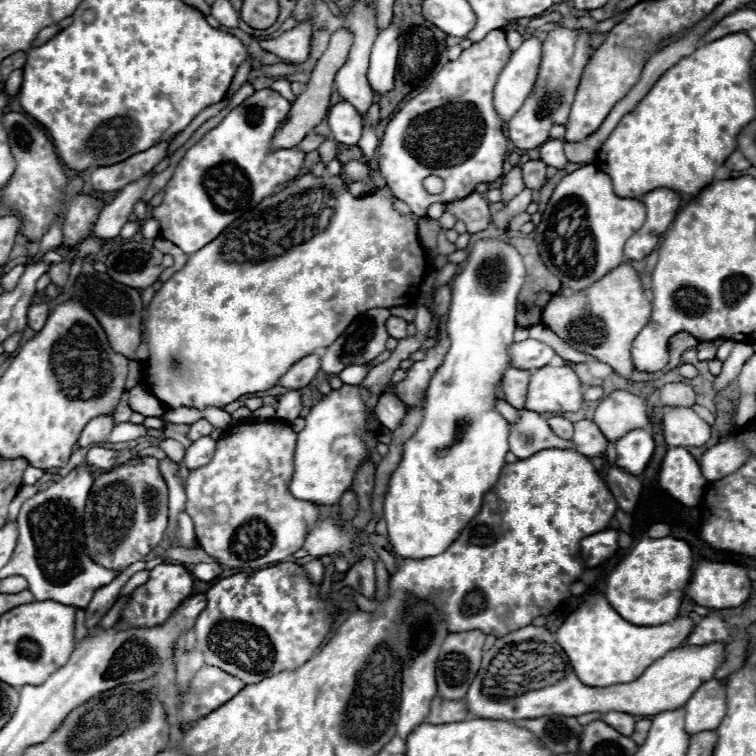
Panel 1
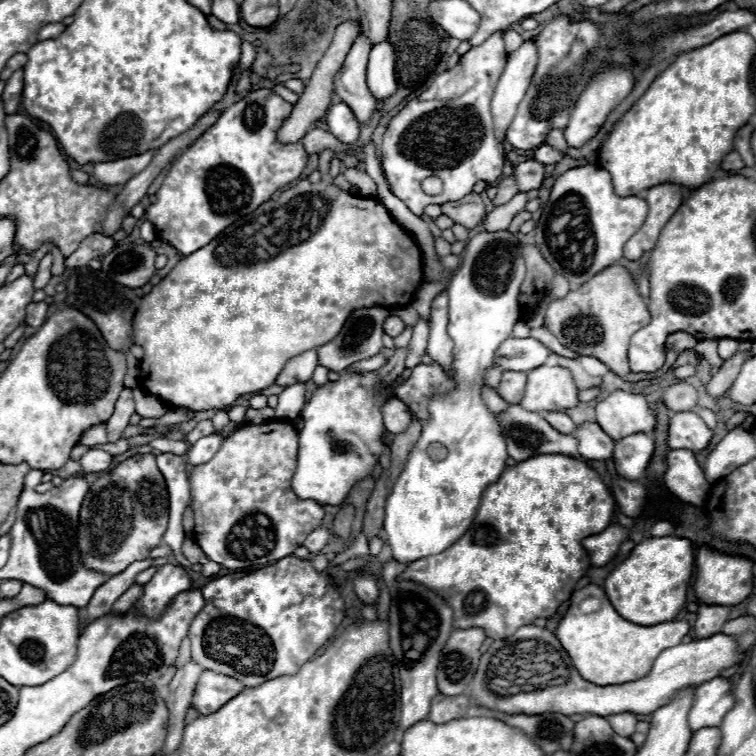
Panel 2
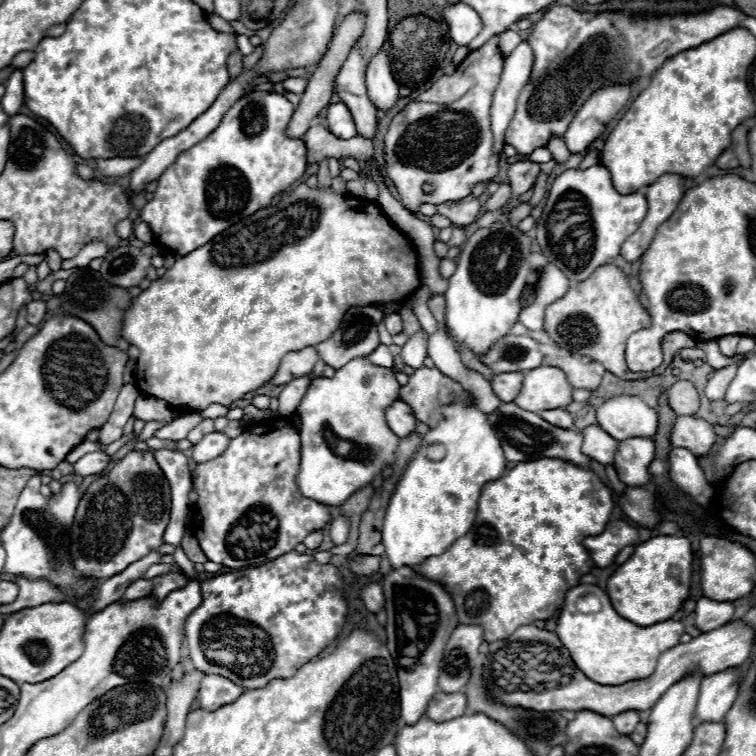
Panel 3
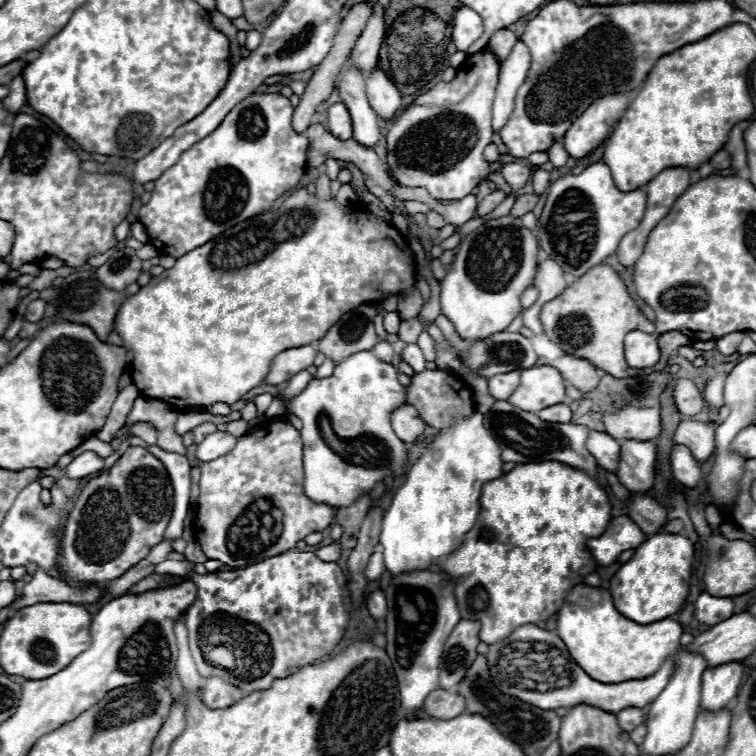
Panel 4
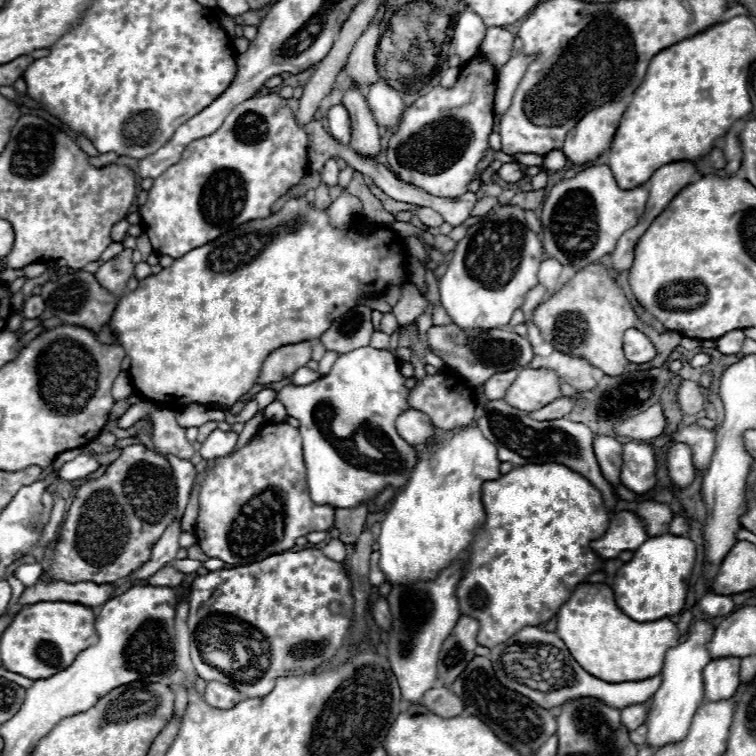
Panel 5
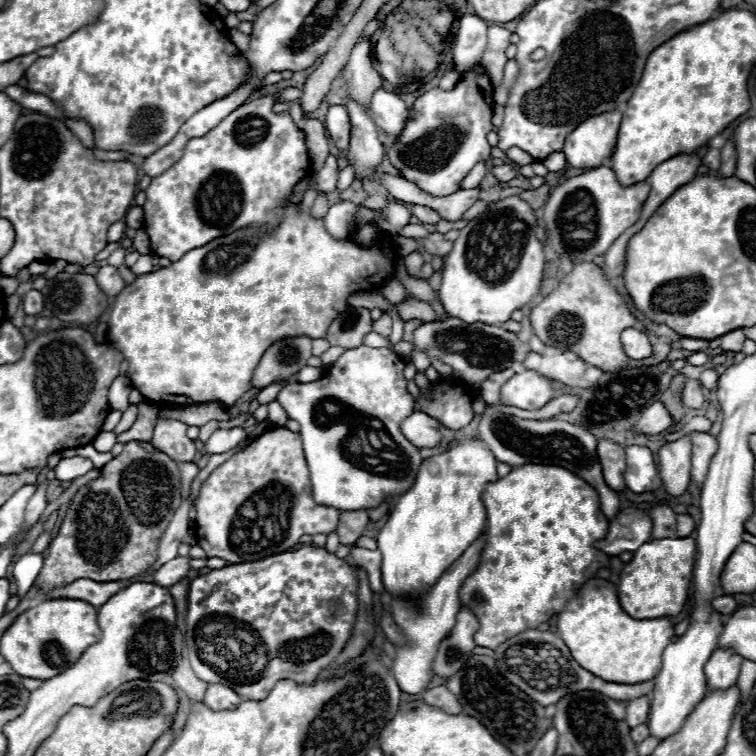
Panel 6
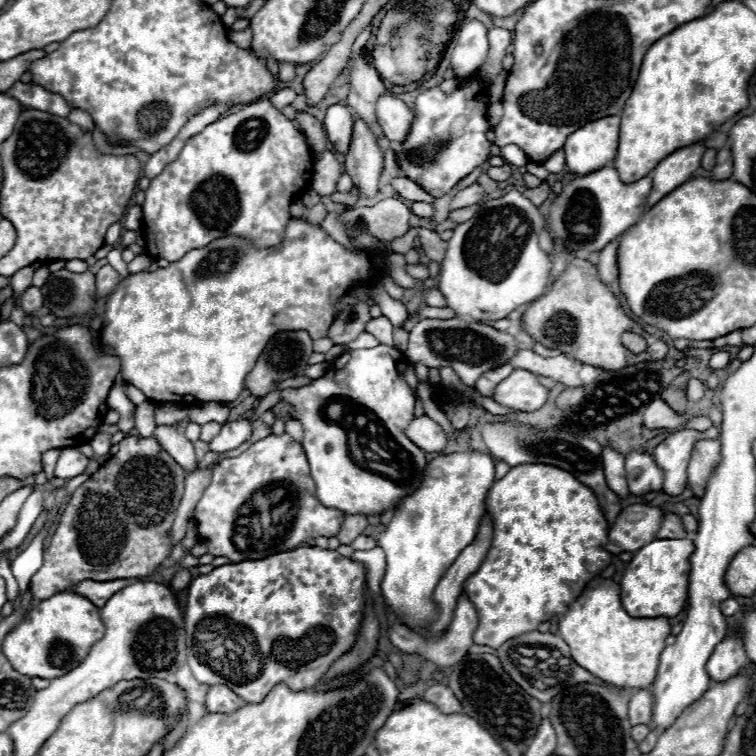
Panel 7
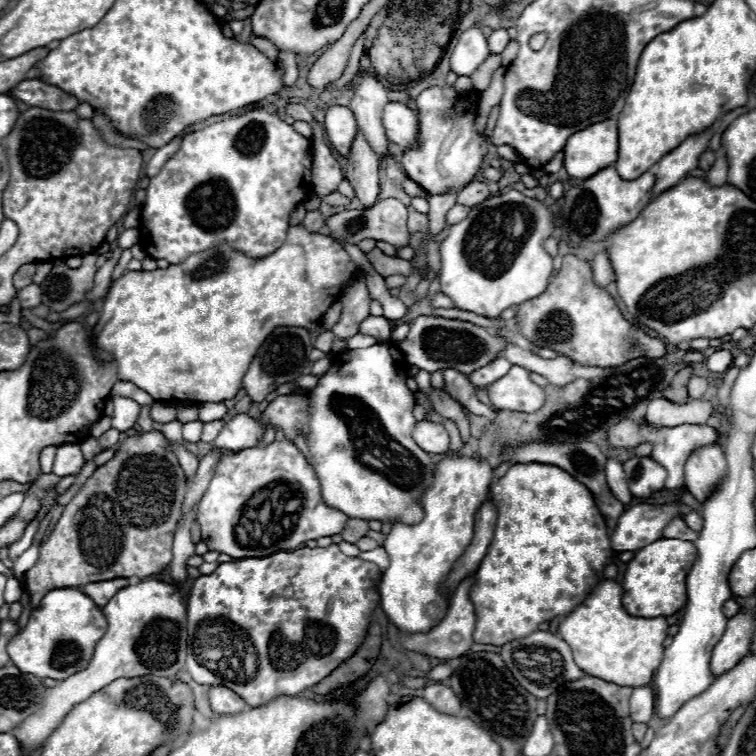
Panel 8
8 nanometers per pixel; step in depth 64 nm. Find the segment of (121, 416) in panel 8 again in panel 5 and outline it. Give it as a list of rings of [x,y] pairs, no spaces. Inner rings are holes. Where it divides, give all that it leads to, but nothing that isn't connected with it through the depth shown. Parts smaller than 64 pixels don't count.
[[[122,372],[122,374],[116,378],[114,386],[112,386],[112,396],[114,396],[114,400],[120,400],[120,398],[126,398],[126,396],[130,396],[132,392],[134,392],[132,380],[130,380],[128,372]]]

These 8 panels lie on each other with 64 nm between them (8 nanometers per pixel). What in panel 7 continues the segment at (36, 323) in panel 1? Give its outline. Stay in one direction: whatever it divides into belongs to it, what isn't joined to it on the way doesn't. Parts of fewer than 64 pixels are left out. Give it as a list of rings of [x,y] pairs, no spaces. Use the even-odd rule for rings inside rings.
[[[30,286],[28,290],[24,290],[22,298],[20,298],[20,306],[26,314],[34,314],[36,310],[42,308],[42,292],[36,286]]]

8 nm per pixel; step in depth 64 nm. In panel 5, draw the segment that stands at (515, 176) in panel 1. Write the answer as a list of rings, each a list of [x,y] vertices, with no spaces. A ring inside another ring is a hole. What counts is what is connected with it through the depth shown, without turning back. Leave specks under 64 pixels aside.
[[[486,196],[486,198],[478,200],[476,206],[474,206],[474,210],[472,210],[472,216],[484,216],[484,214],[490,212],[498,202],[500,202],[500,200],[494,198],[494,196]]]

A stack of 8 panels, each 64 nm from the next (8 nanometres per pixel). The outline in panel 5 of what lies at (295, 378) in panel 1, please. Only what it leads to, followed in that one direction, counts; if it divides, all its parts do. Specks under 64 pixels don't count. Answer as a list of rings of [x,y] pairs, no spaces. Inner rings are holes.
[[[300,342],[292,346],[282,346],[280,350],[274,350],[258,376],[258,384],[272,384],[280,382],[282,378],[290,378],[298,368],[306,366],[312,360],[312,344]]]

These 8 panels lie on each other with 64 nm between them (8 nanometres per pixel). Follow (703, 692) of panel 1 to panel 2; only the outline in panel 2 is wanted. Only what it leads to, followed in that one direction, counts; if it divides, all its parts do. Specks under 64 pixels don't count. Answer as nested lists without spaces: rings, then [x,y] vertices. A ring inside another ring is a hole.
[[[712,678],[700,684],[694,692],[692,708],[688,712],[688,726],[692,732],[708,726],[720,726],[724,714],[732,708],[732,686],[726,678]]]

